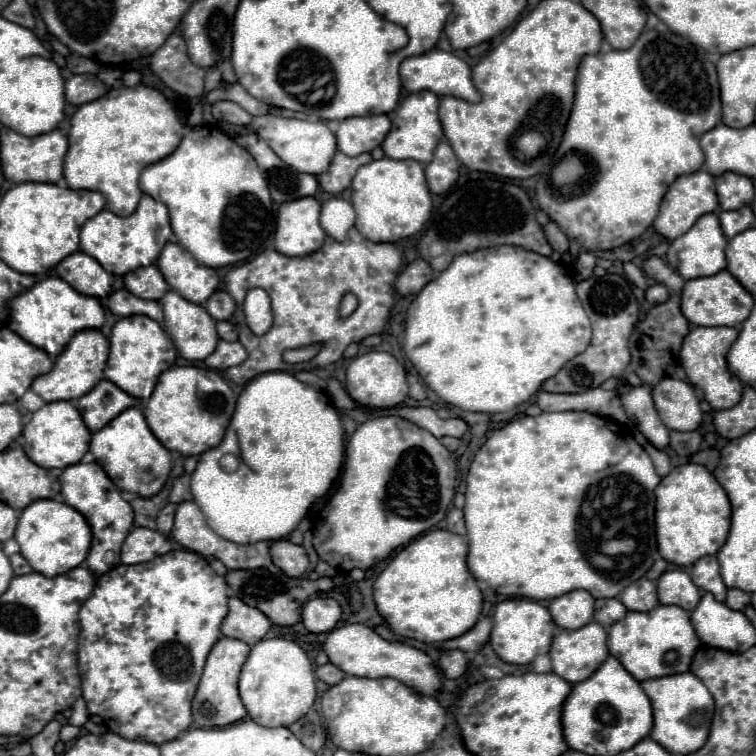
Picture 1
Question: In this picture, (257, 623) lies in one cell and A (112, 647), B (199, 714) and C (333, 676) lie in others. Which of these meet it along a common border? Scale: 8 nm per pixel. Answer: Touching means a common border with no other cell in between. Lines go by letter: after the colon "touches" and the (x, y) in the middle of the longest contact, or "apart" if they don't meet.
A: touches (225, 616)
B: touches (237, 640)
C: apart

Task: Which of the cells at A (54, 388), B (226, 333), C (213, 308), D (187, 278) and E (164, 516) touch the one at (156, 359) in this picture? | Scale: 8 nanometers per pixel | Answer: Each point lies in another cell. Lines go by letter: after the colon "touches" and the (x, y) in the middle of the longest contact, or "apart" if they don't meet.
A: touches (107, 357)
B: apart
C: apart
D: apart
E: apart

